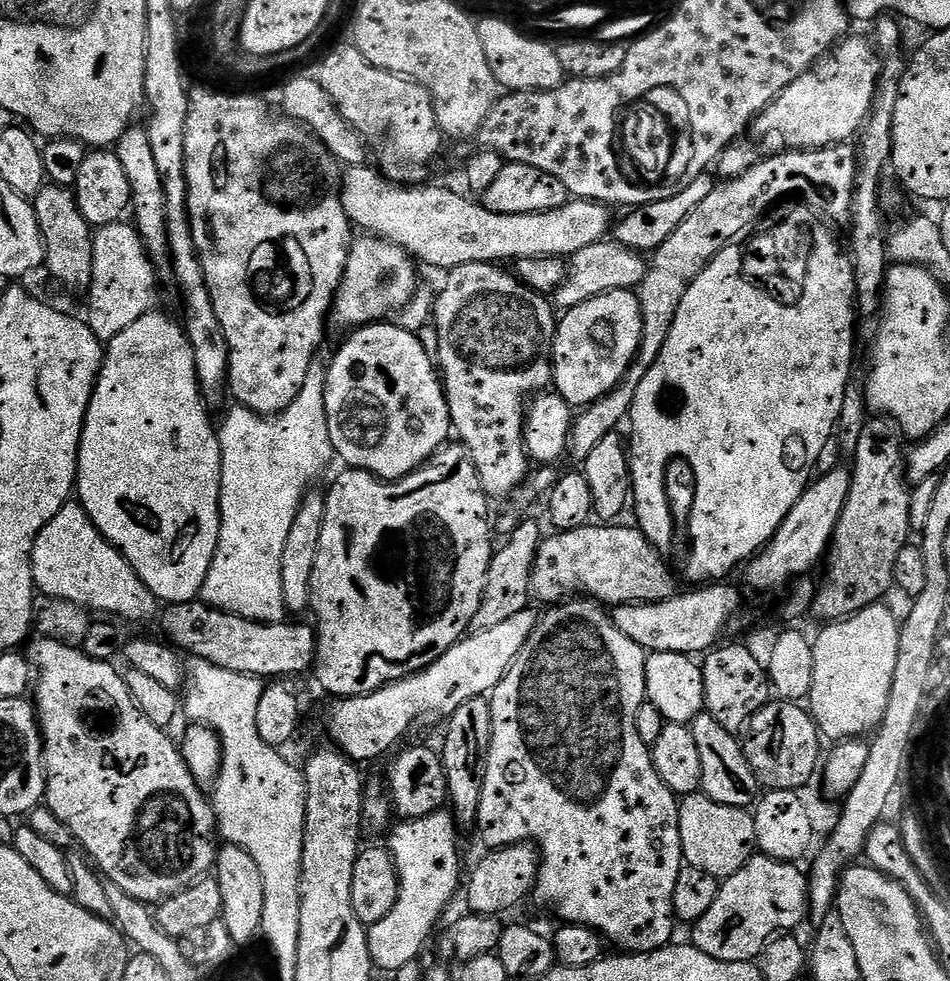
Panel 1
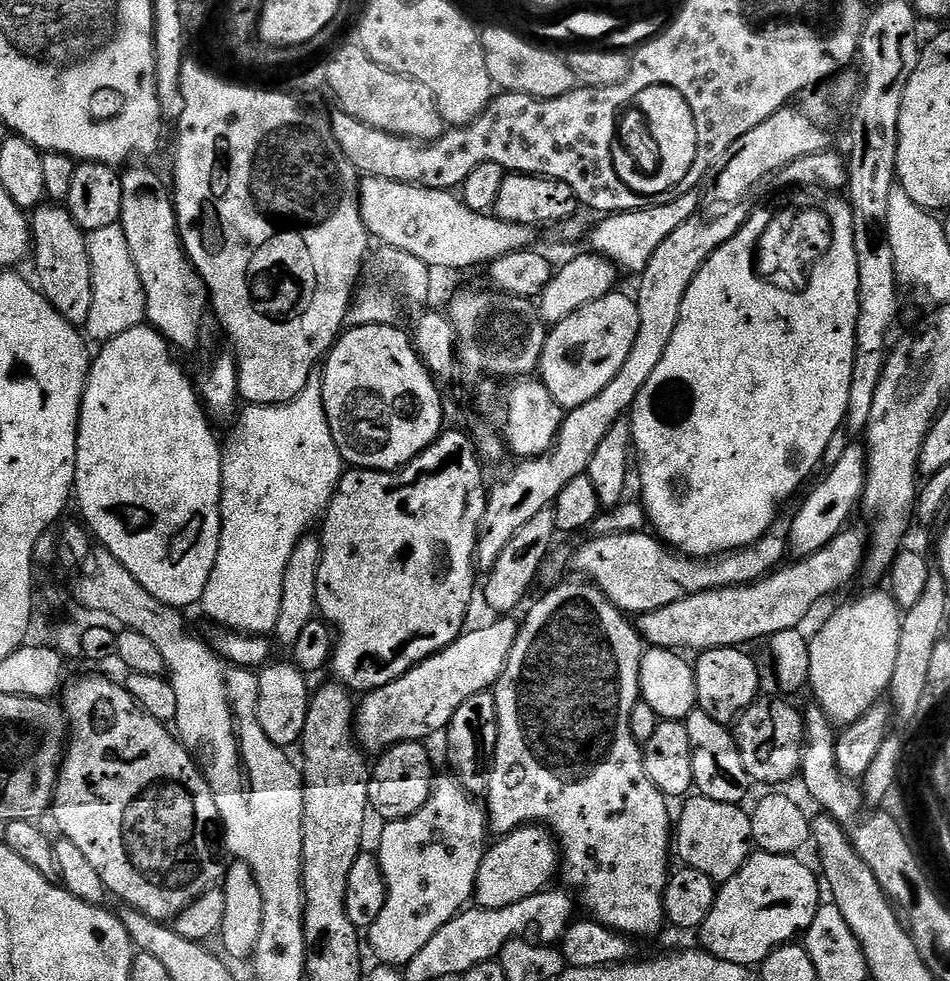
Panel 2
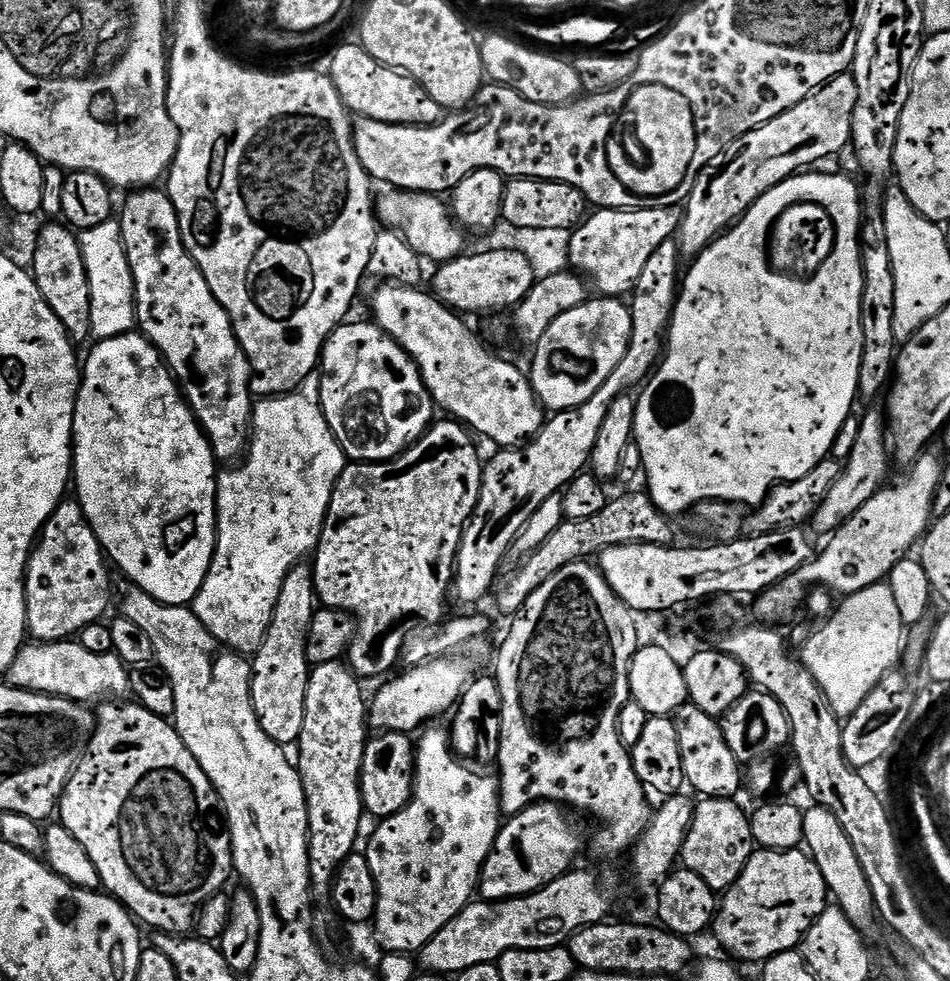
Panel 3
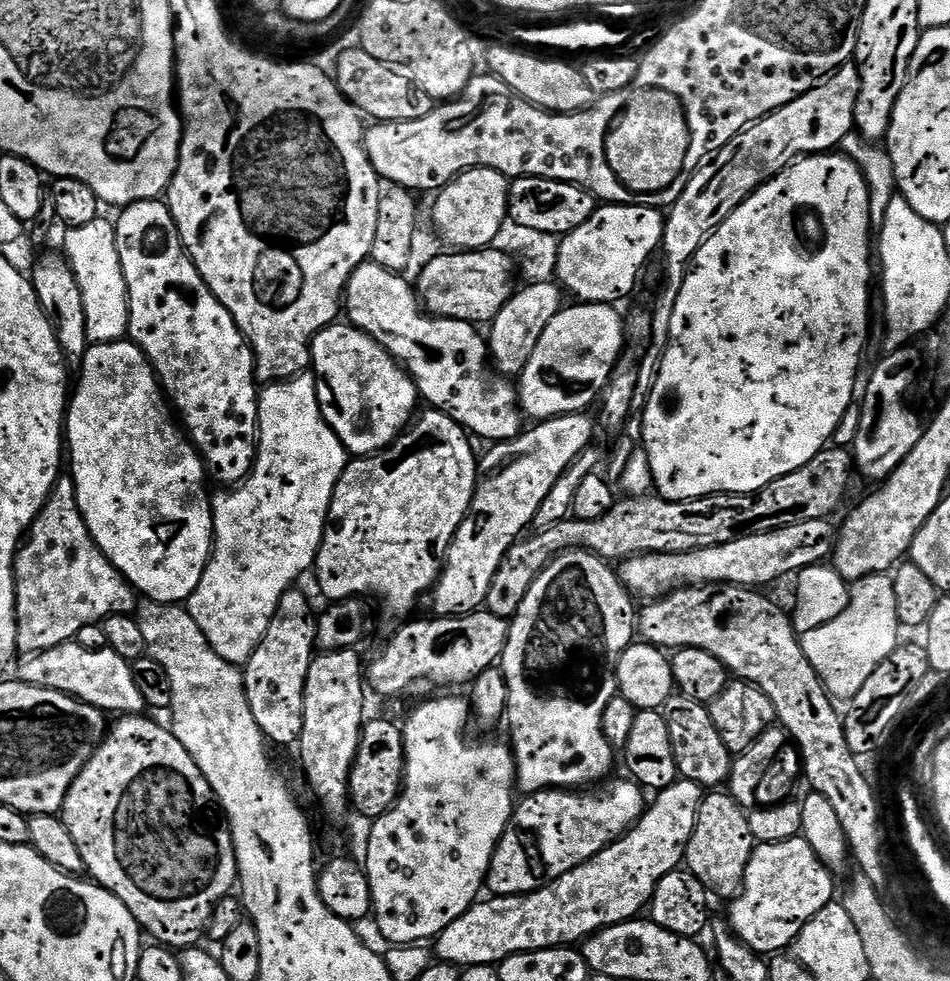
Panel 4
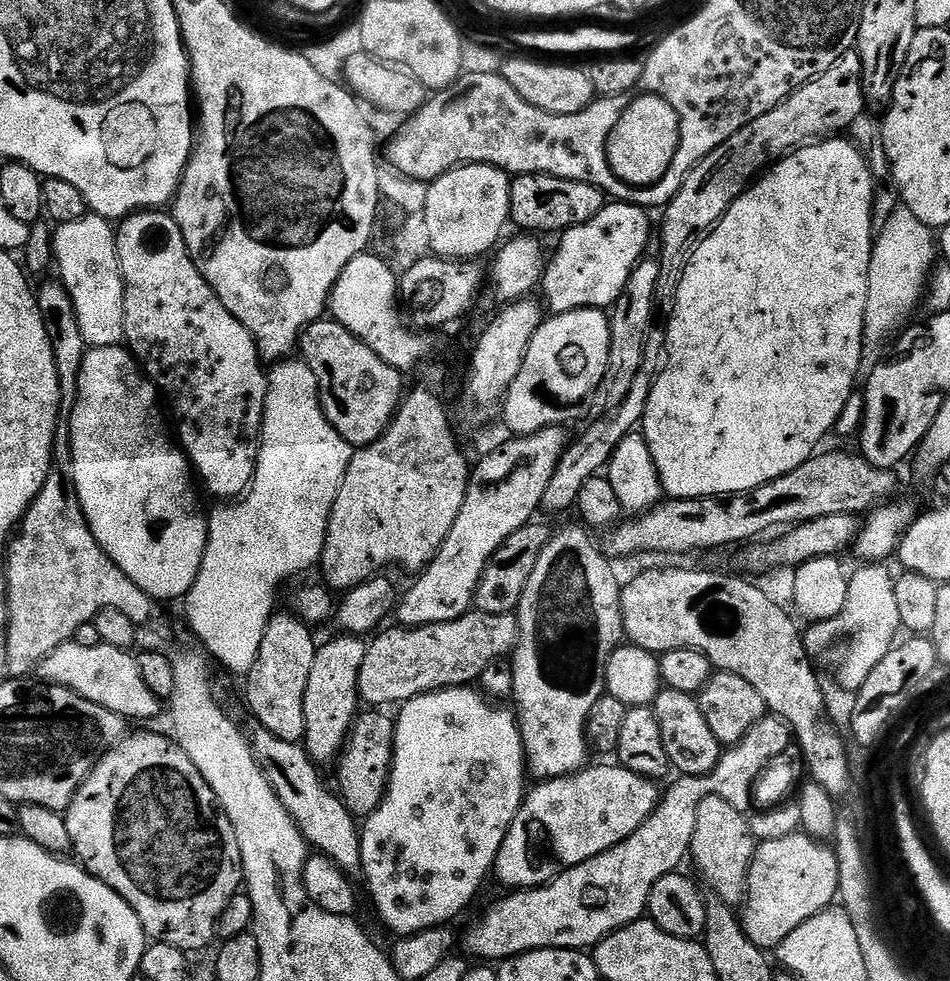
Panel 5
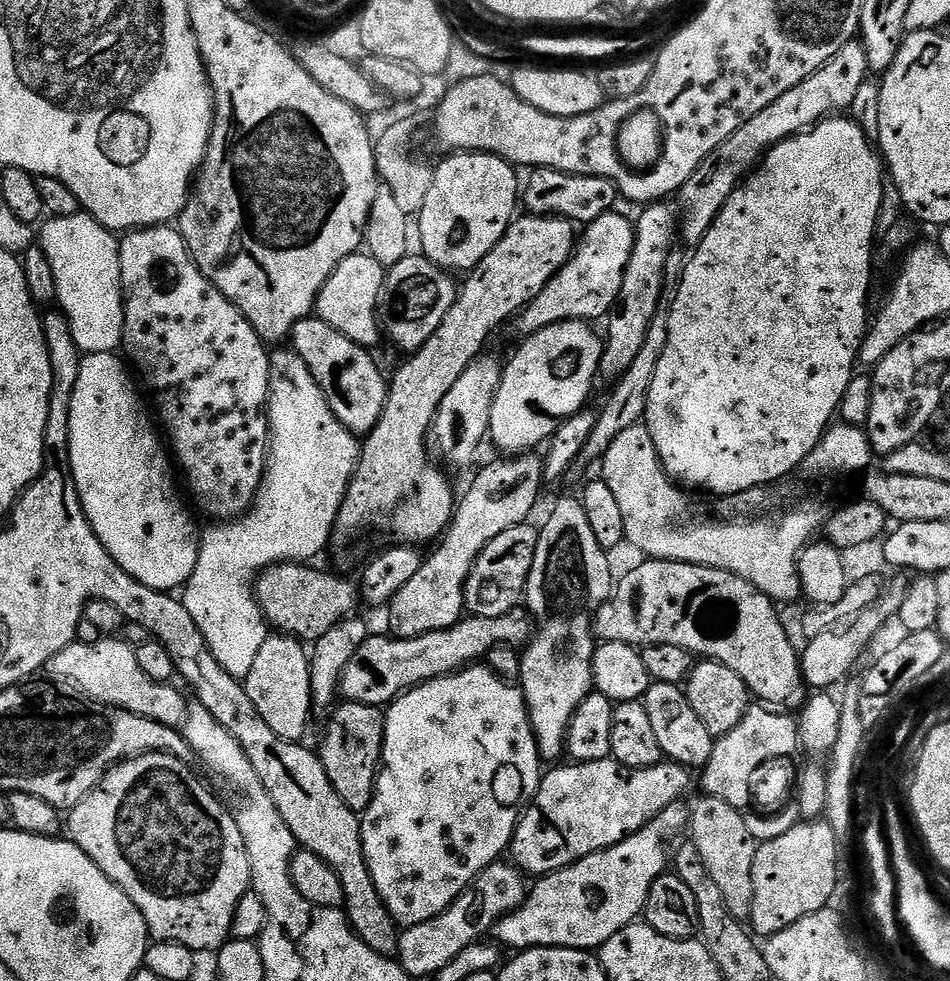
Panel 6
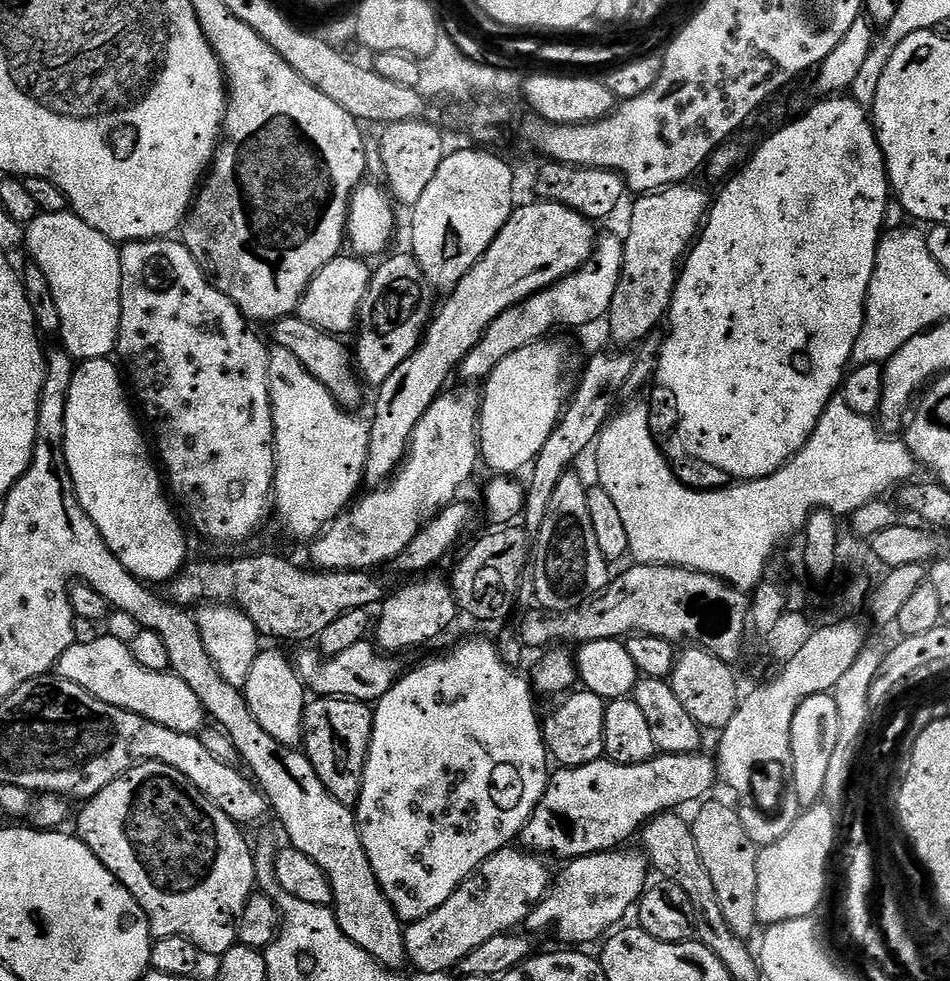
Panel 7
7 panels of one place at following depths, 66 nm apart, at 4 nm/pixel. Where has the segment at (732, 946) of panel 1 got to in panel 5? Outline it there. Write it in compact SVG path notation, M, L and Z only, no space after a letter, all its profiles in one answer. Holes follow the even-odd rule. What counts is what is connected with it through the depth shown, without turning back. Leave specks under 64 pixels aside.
M800 830L757 843L748 871L748 894L742 905L744 933L750 942L765 950L776 950L788 934L837 899L838 862L835 851L824 844Z

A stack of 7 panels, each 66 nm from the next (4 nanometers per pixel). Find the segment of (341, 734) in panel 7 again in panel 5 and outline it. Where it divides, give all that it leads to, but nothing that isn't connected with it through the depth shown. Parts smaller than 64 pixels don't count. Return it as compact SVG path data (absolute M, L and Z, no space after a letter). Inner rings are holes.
M384 710L361 711L352 721L352 730L344 741L343 749L335 765L338 795L353 817L366 818L378 810L388 789L388 779L392 773L394 754L394 734L396 725L393 717Z

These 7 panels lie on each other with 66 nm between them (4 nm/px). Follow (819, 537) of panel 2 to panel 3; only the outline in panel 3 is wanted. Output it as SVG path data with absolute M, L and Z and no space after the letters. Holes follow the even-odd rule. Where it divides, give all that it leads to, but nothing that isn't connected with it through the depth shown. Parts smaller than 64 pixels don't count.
M863 413L860 416L860 429L858 439L854 441L854 450L850 450L848 459L843 461L840 477L836 479L834 486L830 486L824 501L813 514L811 527L816 527L823 534L831 534L841 528L854 514L854 510L858 510L858 506L870 502L872 495L885 487L889 479L888 460L890 464L890 432L886 427L885 413Z

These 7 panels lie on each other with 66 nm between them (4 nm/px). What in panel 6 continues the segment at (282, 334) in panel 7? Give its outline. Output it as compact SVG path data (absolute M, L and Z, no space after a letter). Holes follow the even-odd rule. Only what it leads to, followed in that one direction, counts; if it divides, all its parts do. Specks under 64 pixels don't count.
M318 318L300 320L292 327L290 348L298 353L302 362L306 362L310 374L314 374L314 382L318 382L334 418L357 438L372 432L388 401L389 386L372 357L373 353Z

